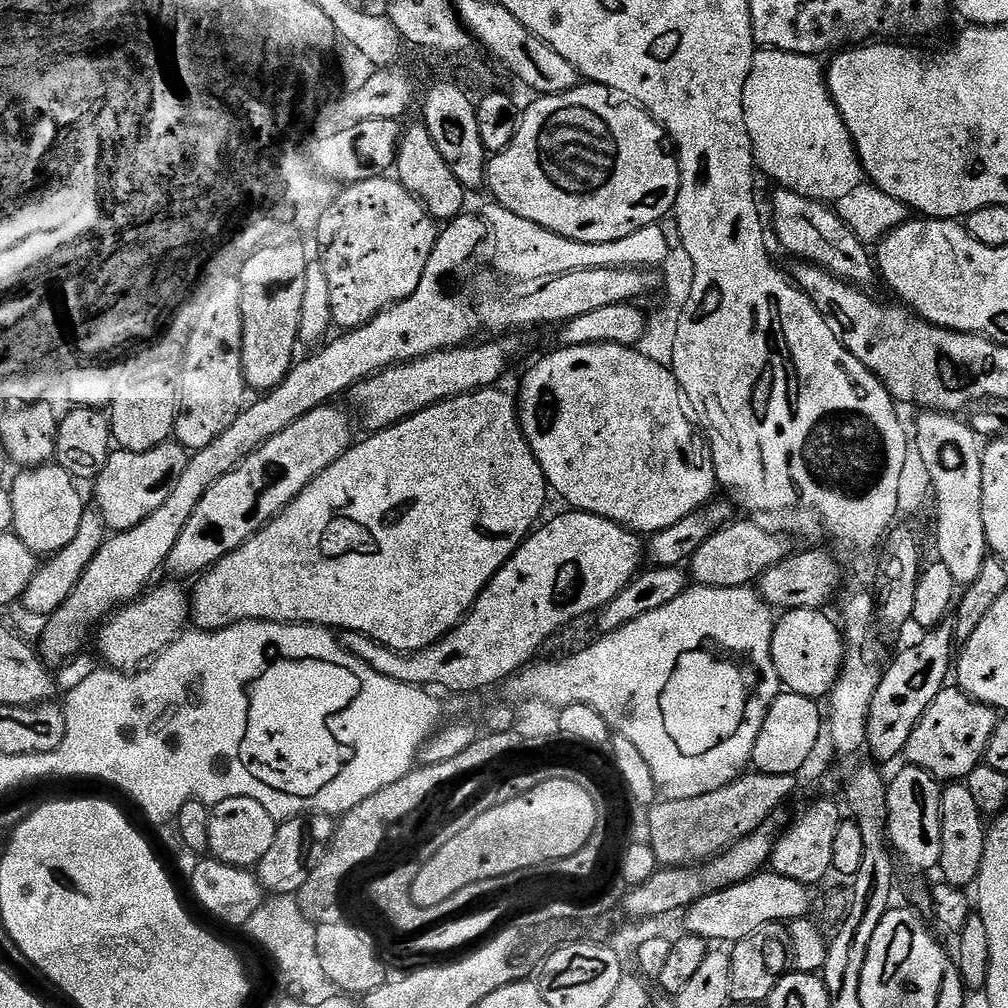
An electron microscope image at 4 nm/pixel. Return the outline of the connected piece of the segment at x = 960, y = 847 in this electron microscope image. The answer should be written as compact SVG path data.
M952 782L941 791L940 825L942 826L942 854L938 872L944 875L941 876L943 883L955 888L971 889L976 883L978 870L982 866L986 816L980 811L967 783Z

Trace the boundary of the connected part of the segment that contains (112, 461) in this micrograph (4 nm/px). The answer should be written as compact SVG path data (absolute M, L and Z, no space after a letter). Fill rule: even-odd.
M175 442L145 452L113 450L102 474L98 474L94 481L94 506L102 514L105 529L113 533L125 532L150 518L150 514L170 498L174 486L178 486L178 478L182 478L189 459L186 449Z

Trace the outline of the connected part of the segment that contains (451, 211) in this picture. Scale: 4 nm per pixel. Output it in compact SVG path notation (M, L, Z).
M416 122L403 129L399 138L399 152L396 155L394 172L400 184L406 186L410 194L414 194L422 201L433 220L437 222L455 220L465 211L466 189L462 186L462 182L458 182L458 178L454 178L454 170L446 166L446 158L438 154L438 146L434 146L434 138L430 138L423 123Z

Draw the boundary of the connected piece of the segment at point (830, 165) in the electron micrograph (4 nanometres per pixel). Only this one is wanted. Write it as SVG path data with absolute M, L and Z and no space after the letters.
M777 48L757 51L746 78L742 106L755 167L761 173L764 171L773 180L773 185L796 191L808 199L835 202L865 183L860 155L856 152L856 145L852 143L850 130L846 130L846 122L842 122L838 106L832 101L825 65L817 57L783 52Z

